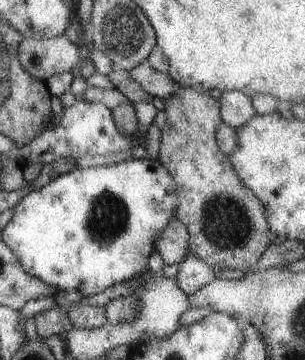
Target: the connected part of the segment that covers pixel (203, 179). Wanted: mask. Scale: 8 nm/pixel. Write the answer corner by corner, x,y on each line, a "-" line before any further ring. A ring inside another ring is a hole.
179,86
179,89
170,98
165,100
164,112
166,112
166,124
161,129
162,138
160,138
160,148
157,159
168,169
172,178
176,181
177,189
179,190
179,205
177,206
175,217
186,225
189,232
189,247
188,254
196,255
201,261
207,262
215,271
228,268
228,270
238,268
247,272
249,268
264,254
264,251
273,242
271,232
268,228
268,221
265,215
265,210
260,199
238,178
234,172
232,163
228,156
226,156
218,146
215,134
219,128
219,124
223,121
219,111
219,104
209,93
199,93
197,90
190,87

